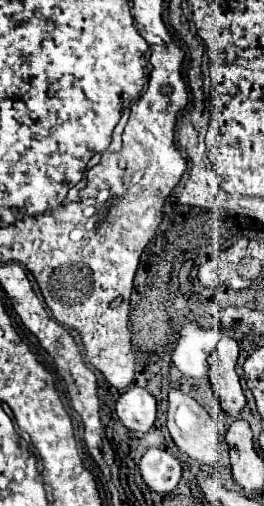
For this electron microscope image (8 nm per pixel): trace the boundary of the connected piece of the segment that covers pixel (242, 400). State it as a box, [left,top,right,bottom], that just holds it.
[208,336,246,416]

